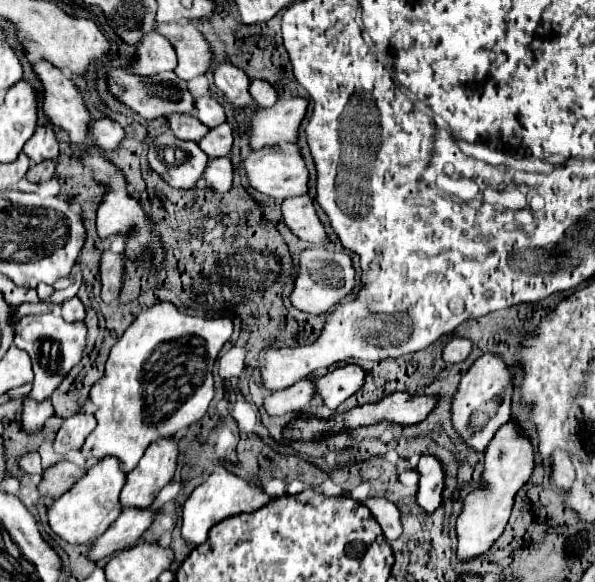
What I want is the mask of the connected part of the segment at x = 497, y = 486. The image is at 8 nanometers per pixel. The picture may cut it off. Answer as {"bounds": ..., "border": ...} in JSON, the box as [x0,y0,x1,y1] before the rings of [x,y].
{"bounds":[457,422,535,562],"border":[[[513,422],[503,424],[485,450],[481,488],[471,490],[463,498],[463,510],[457,516],[457,558],[461,562],[483,556],[491,550],[493,542],[503,534],[507,520],[511,516],[511,506],[517,490],[529,480],[535,466],[535,454],[527,438],[521,438],[519,428]]]}

